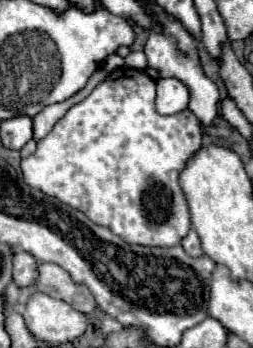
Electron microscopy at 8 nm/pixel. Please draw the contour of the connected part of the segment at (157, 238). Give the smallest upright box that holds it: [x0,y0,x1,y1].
[21,67,203,247]

